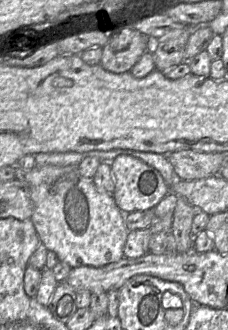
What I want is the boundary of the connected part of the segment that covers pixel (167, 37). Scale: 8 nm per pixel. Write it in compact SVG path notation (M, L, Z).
M185 27L183 30L174 30L165 34L159 40L152 40L147 51L154 55L154 63L156 70L168 70L183 61L185 61L185 47L193 30L198 27Z

